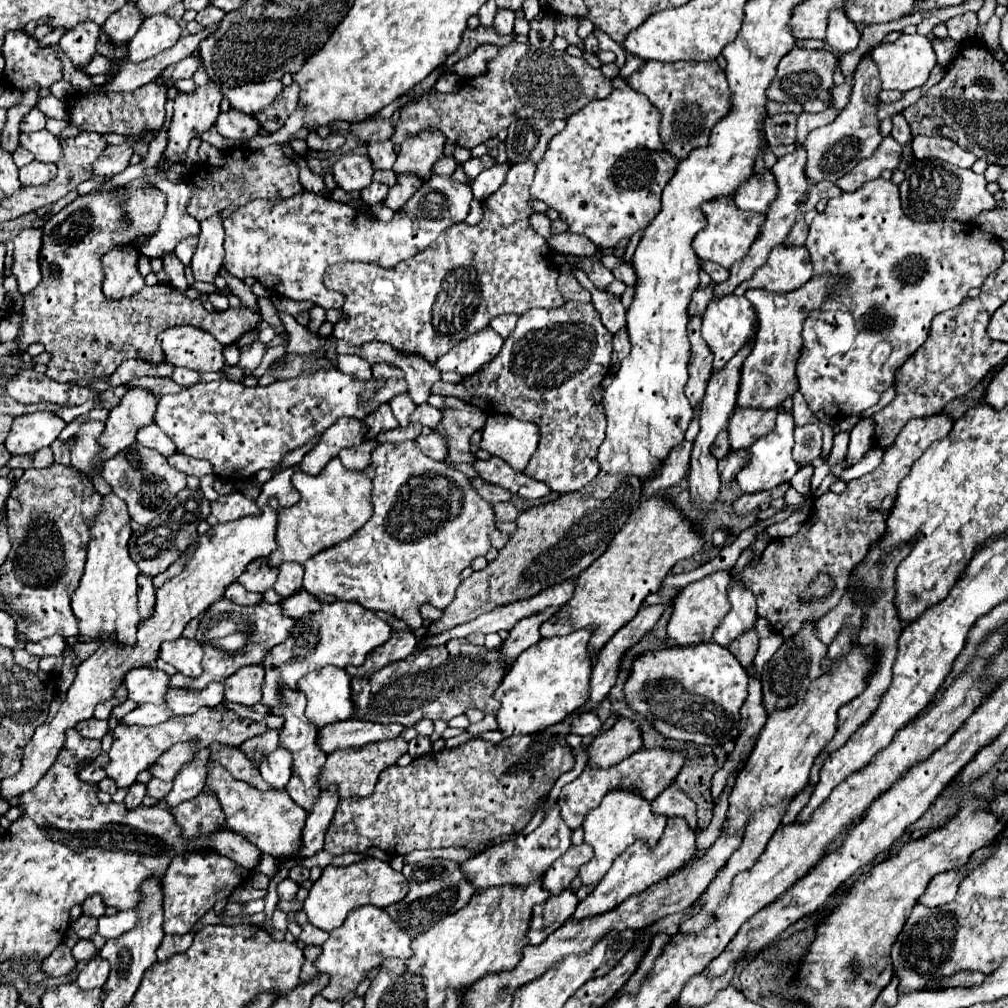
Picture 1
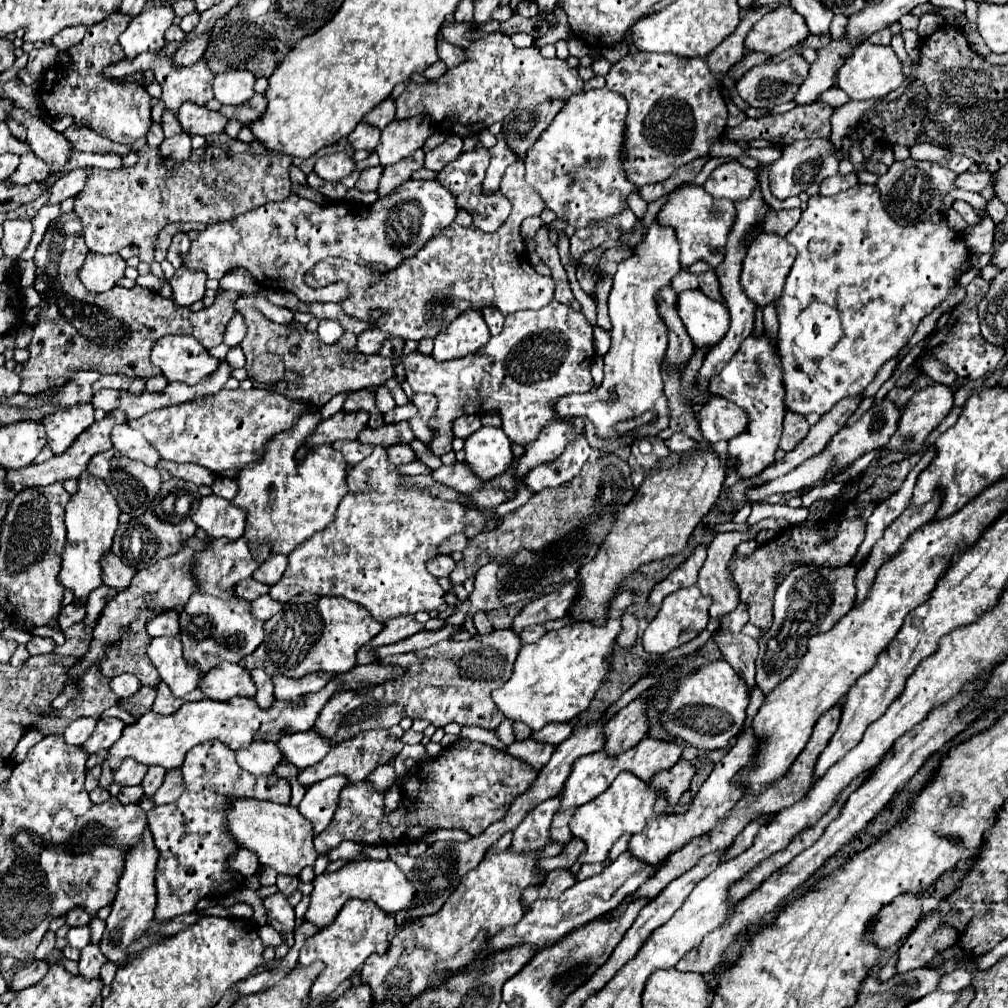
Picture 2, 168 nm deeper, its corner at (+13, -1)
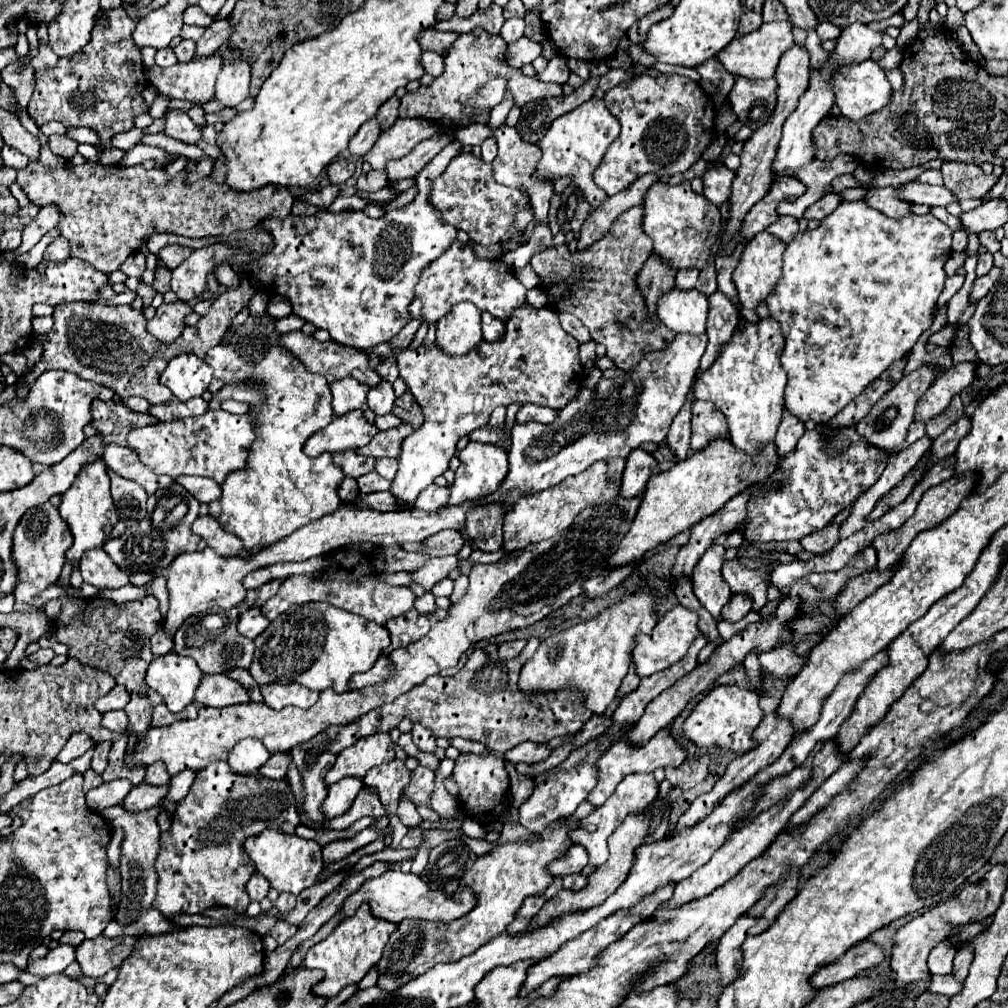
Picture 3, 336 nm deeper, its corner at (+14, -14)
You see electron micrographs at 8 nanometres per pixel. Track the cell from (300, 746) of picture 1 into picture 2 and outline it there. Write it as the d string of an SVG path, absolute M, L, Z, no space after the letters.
M250 670L250 676L252 676L252 680L254 680L254 684L256 684L256 702L258 702L258 706L260 708L268 708L268 706L272 706L272 702L274 702L274 686L272 686L272 680L270 680L270 676L268 674L264 674L262 670Z

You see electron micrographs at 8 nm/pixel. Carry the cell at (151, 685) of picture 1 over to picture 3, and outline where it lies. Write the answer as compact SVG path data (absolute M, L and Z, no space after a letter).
M115 685L105 697L95 701L95 709L101 713L107 713L107 711L123 709L127 703L129 703L129 693L125 691L123 685Z

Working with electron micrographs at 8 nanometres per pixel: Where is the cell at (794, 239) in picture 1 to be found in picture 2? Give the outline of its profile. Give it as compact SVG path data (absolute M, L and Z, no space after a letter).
M792 208L792 210L770 210L766 214L766 220L764 220L762 230L764 232L774 232L774 234L780 234L780 236L786 236L798 224L800 214L802 214L800 208Z

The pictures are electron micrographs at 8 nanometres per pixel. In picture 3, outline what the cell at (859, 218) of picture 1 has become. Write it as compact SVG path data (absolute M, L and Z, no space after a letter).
M863 199L861 201L843 201L831 215L827 215L817 229L807 229L799 233L791 245L787 245L783 253L783 279L777 283L775 291L767 297L767 307L771 311L771 317L781 323L781 331L785 335L785 349L781 355L781 365L789 377L787 389L785 389L785 409L801 419L803 423L813 419L817 425L825 425L833 415L837 415L849 401L853 401L869 383L873 383L887 367L899 359L903 359L911 347L917 343L917 339L933 325L933 309L937 303L939 293L945 287L945 263L951 255L951 231L933 215L905 215L903 219L891 219L879 213L877 209L869 207Z

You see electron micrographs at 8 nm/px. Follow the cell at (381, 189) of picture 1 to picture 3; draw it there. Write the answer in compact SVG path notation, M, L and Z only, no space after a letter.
M369 171L357 179L357 189L367 191L367 193L375 193L375 191L383 189L385 185L387 185L385 171Z

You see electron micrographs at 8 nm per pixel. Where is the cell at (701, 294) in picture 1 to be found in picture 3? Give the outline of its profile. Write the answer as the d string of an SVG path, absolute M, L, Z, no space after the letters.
M685 269L685 271L677 271L677 289L687 291L695 287L695 281L699 277L697 269Z

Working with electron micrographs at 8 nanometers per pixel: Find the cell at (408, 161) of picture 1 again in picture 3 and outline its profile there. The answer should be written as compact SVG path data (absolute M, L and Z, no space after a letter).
M397 119L393 127L383 131L363 159L377 171L385 171L385 165L393 159L405 157L417 143L437 133L437 125L427 119Z

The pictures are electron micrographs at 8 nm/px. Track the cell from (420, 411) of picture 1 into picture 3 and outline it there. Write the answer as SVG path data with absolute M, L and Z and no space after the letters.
M389 413L389 415L385 415L385 417L375 417L375 425L377 425L379 431L397 427L397 425L401 425L401 423L403 423L403 421L401 421L397 415L393 415L393 413Z

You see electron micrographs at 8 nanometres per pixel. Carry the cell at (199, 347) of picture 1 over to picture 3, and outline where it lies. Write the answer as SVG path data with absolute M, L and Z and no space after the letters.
M177 355L161 373L161 383L169 387L179 401L189 401L209 391L211 379L211 367L197 355Z

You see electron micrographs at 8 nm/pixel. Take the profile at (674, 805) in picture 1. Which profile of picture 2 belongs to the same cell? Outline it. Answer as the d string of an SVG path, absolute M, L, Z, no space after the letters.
M680 760L680 762L674 764L672 768L660 770L660 772L650 780L650 786L654 786L656 790L664 790L670 806L674 806L674 804L678 802L678 798L688 790L694 774L696 774L696 768L694 768L690 762Z

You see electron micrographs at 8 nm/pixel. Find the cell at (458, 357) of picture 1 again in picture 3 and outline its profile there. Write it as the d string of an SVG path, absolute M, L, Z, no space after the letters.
M457 303L447 317L437 323L437 347L441 347L449 355L465 355L473 351L483 341L481 335L481 311L473 303Z

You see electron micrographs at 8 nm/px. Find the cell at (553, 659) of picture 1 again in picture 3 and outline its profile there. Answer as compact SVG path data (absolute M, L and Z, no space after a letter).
M639 591L625 601L613 605L605 613L591 621L583 621L557 635L547 637L535 655L523 665L519 675L519 691L525 695L547 691L579 691L589 711L601 715L605 707L615 699L621 679L631 663L631 651L639 633L649 633L659 621L651 591Z

